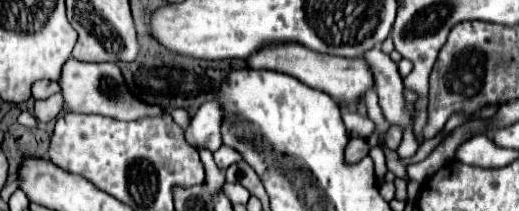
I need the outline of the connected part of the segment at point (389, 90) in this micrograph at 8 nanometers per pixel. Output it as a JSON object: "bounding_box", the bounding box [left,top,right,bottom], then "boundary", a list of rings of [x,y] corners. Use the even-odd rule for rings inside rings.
{"bounding_box":[363,47,409,127],"boundary":[[[379,47],[365,51],[363,59],[369,63],[369,69],[373,73],[375,89],[379,95],[379,105],[385,113],[385,119],[391,125],[407,127],[409,115],[405,115],[403,79],[397,71],[397,63],[393,63],[391,57],[387,53],[383,53]]]}

